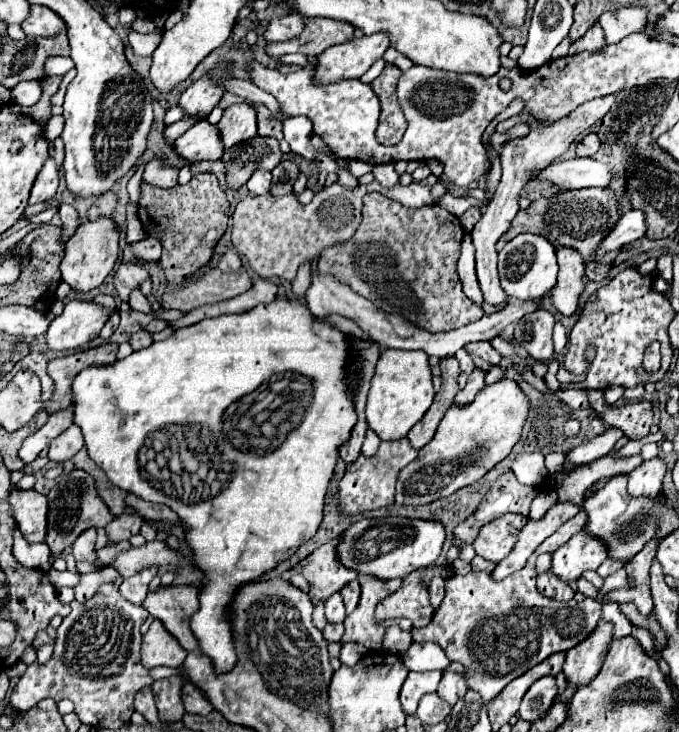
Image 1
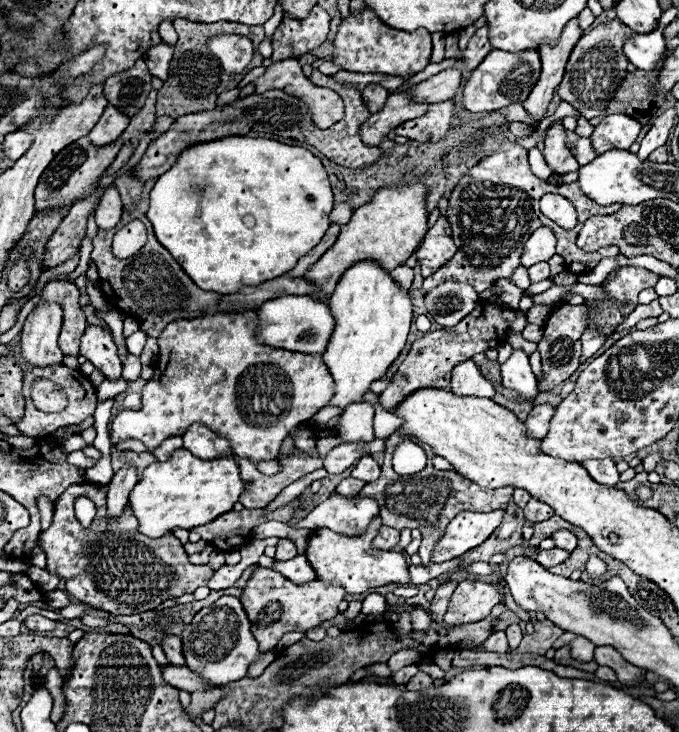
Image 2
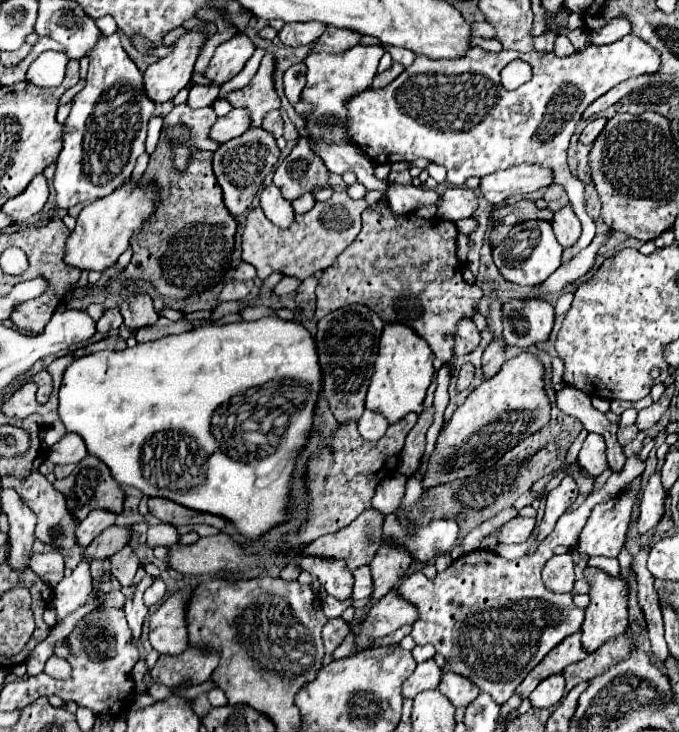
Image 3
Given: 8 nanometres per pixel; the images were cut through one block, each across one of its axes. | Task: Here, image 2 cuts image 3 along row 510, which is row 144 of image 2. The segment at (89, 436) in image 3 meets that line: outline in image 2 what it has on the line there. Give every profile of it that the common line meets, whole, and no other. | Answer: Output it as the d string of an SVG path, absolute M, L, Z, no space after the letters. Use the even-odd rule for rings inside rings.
M230 136L230 138L214 140L214 142L208 142L208 144L196 144L196 146L192 146L192 150L186 150L186 152L180 154L176 166L172 166L168 172L164 172L158 178L158 182L154 184L152 192L150 192L148 220L154 226L154 234L156 234L158 242L162 246L166 246L166 250L170 250L170 254L174 256L174 260L184 268L184 272L202 290L210 290L210 292L218 292L218 294L232 294L232 292L240 290L242 286L258 286L258 284L262 284L266 280L278 278L284 272L292 270L294 264L296 264L296 260L300 256L308 254L322 240L322 236L326 234L326 230L330 226L328 216L330 216L330 210L332 210L332 202L334 202L334 196L332 196L328 174L326 174L322 162L312 152L308 152L304 148L298 148L298 146L288 146L288 144L270 140L270 138Z

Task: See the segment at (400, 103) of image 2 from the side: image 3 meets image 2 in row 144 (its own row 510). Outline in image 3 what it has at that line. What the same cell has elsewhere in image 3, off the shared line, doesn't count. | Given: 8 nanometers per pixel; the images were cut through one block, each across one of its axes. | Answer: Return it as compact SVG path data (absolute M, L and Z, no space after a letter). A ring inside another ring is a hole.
M366 510L358 516L358 520L354 520L340 532L326 534L314 540L304 550L304 556L338 558L344 560L346 566L350 566L350 570L366 566L380 548L382 522L384 514L380 514L378 510Z

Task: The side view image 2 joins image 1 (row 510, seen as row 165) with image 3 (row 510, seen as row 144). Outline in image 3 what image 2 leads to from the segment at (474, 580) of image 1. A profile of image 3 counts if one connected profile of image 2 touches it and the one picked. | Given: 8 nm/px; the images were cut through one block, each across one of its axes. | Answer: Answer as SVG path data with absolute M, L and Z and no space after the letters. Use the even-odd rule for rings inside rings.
M630 456L622 472L612 474L602 488L592 490L576 510L560 516L556 528L538 546L534 556L506 560L494 552L474 550L454 560L436 576L436 580L428 580L422 572L404 578L398 592L420 612L420 620L412 626L414 642L432 642L432 646L448 662L444 672L466 676L480 688L480 692L486 692L494 696L494 702L504 704L514 694L522 678L554 646L582 628L584 608L574 604L572 594L556 594L548 590L542 584L542 566L548 558L552 558L552 550L556 546L574 546L592 508L622 494L630 482L642 474L644 466L646 464L636 456Z

